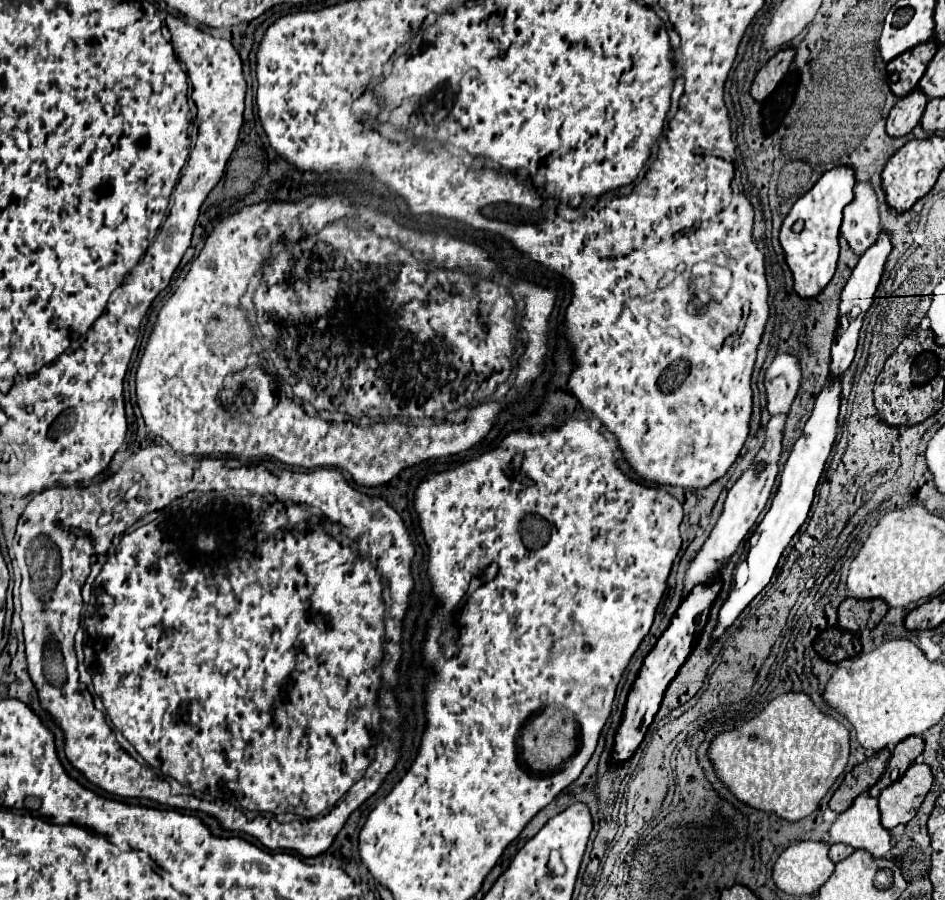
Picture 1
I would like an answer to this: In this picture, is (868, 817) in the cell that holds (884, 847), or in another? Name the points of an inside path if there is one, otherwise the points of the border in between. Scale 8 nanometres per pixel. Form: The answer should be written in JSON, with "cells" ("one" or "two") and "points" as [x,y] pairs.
{"cells":"one","points":[[867,835]]}

